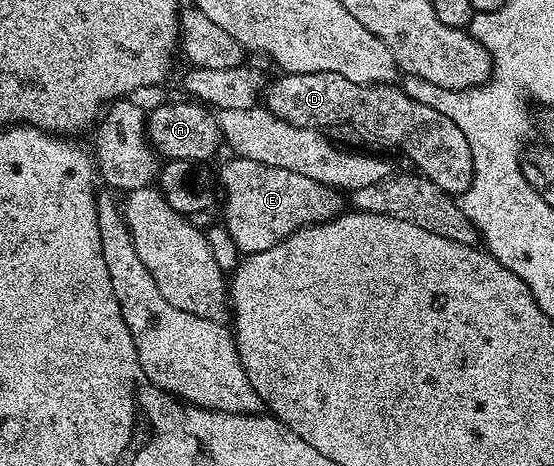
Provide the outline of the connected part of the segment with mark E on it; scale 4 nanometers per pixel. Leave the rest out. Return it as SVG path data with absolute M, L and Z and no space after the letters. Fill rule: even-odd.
M230 156L230 161L221 169L219 189L225 192L225 229L242 254L248 255L267 251L272 245L284 241L286 237L304 229L306 225L321 225L325 221L332 221L334 217L341 216L346 208L347 201L337 189L316 182L295 171L284 170L281 167L265 166L252 159Z

